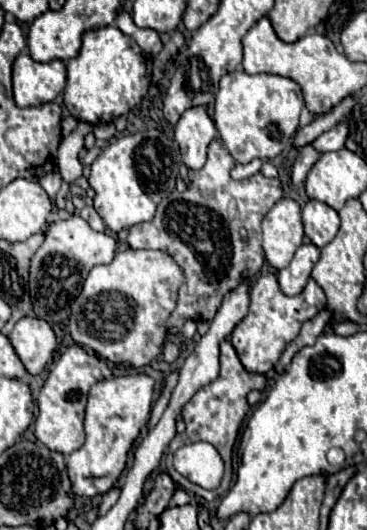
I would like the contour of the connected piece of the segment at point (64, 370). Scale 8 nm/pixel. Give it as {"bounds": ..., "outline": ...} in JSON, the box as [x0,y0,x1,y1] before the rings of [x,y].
{"bounds":[35,345,113,455],"outline":[[[79,345],[67,347],[59,355],[59,359],[53,363],[53,367],[39,391],[39,397],[37,397],[39,415],[35,419],[35,437],[49,449],[59,451],[63,455],[69,455],[71,451],[79,449],[85,443],[83,417],[85,417],[87,393],[95,383],[99,383],[103,379],[111,379],[111,377],[113,377],[111,369],[97,355],[87,353]]]}

